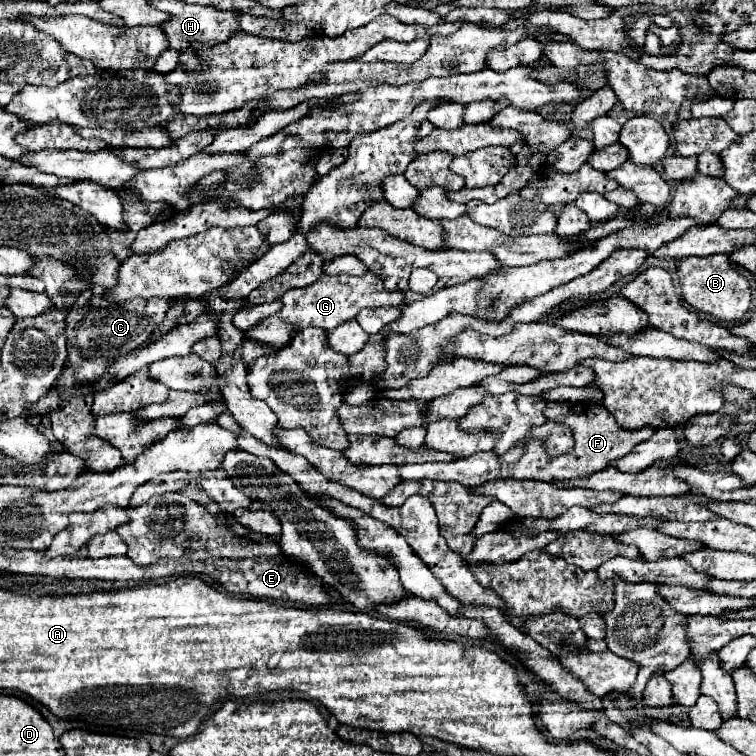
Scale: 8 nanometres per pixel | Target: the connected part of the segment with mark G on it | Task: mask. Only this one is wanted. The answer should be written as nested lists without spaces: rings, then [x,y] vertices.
[[[366,271],[360,277],[354,275],[320,275],[312,287],[300,287],[296,291],[288,291],[282,295],[282,309],[268,319],[262,319],[256,327],[244,333],[246,339],[258,341],[262,345],[282,349],[290,343],[294,331],[302,331],[304,327],[320,327],[330,331],[344,321],[350,321],[364,307],[396,307],[404,303],[404,295],[400,291],[388,291],[384,283],[380,283],[380,275]]]

